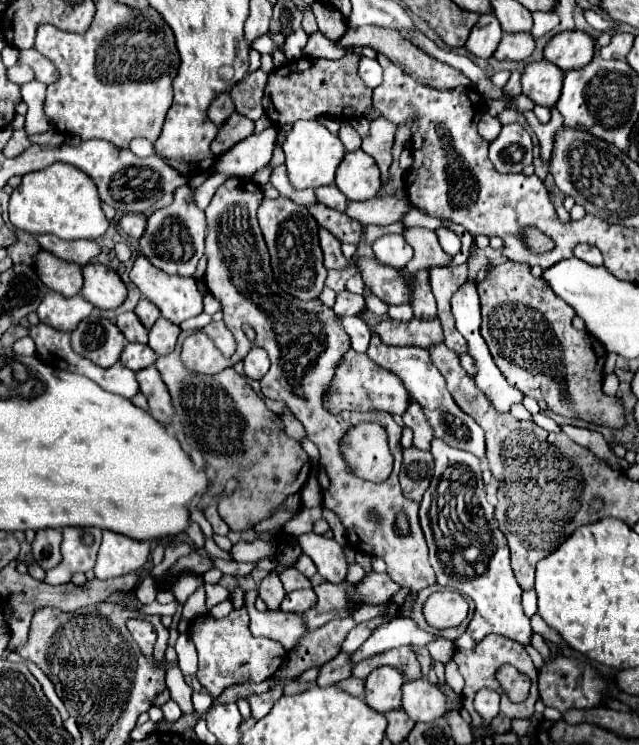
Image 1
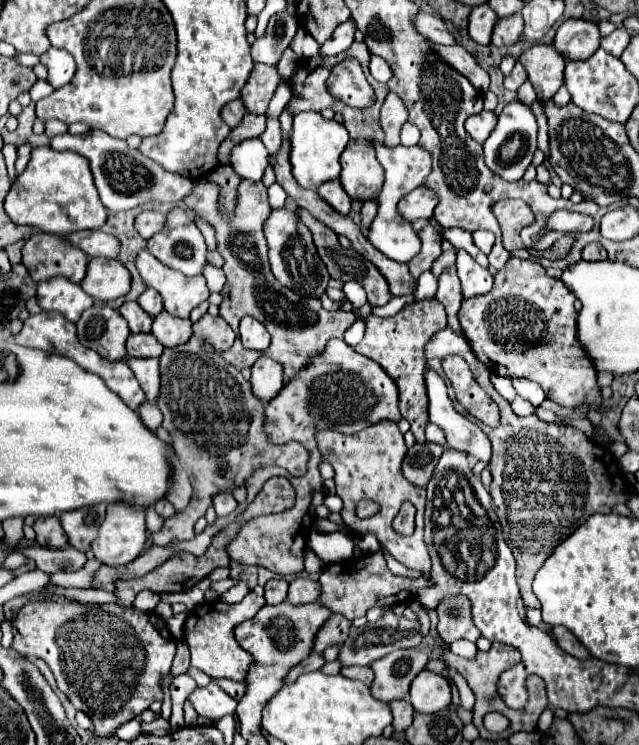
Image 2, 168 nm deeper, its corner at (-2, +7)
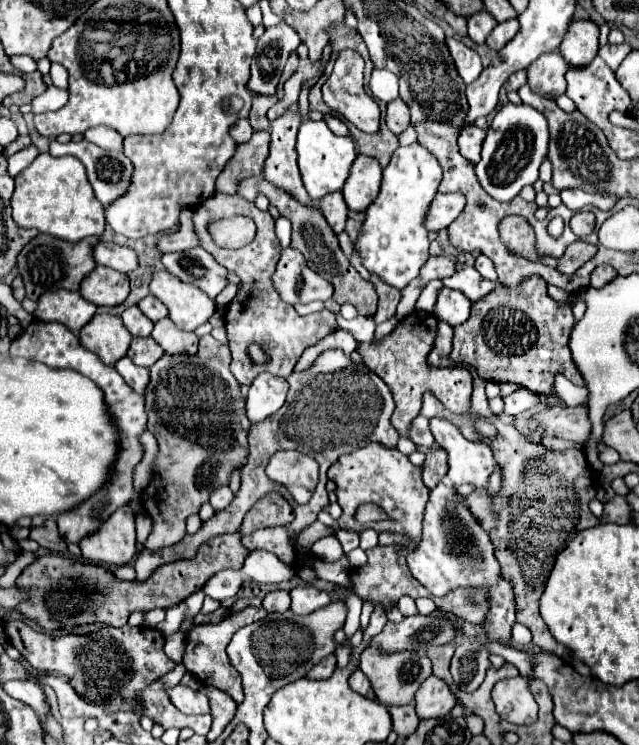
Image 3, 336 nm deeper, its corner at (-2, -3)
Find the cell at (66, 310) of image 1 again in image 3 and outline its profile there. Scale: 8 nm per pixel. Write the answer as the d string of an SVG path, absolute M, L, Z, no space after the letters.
M49 290L37 300L35 318L43 322L59 322L75 334L95 316L97 306L85 300L79 292Z

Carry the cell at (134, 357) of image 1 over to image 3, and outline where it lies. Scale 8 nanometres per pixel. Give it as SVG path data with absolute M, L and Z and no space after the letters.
M133 338L127 356L133 360L133 364L149 368L163 356L163 350L153 338Z

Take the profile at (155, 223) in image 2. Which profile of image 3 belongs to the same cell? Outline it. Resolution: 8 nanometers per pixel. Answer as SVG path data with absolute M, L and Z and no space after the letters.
M191 210L181 212L181 226L177 232L171 234L161 234L159 236L159 250L161 252L181 252L181 250L191 250L199 246L199 236L195 232L193 220L191 220Z

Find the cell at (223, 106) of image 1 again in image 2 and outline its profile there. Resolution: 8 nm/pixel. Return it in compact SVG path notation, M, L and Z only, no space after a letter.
M231 100L229 104L223 106L221 110L221 118L227 126L235 128L239 122L241 122L241 116L245 114L245 108L243 108L243 102L241 100Z

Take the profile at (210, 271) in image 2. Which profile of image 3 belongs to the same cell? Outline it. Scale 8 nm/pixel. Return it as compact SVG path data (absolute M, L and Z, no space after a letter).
M229 283L224 290L215 298L215 304L228 305L236 296L237 285Z

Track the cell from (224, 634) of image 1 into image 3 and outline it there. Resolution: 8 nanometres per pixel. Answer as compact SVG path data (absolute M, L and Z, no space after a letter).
M247 608L239 614L229 614L223 622L215 624L215 626L195 626L189 634L187 634L187 650L185 650L185 666L189 666L189 672L199 678L203 684L209 684L213 688L219 688L223 692L227 692L237 704L243 702L243 688L241 688L241 676L239 672L231 666L229 658L227 658L227 644L231 640L231 636L247 626L247 624L253 624L255 620L263 620L265 618L265 610L263 608Z

